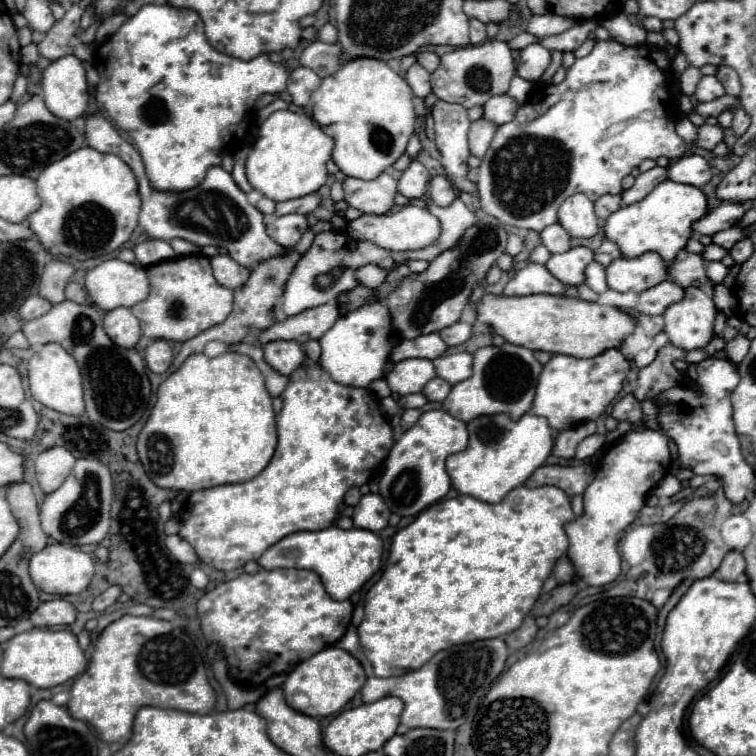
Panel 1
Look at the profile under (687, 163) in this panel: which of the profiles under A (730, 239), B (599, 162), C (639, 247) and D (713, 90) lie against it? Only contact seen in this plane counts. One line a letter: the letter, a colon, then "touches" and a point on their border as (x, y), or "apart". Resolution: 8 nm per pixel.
A: apart
B: touches (679, 157)
C: touches (683, 183)
D: apart

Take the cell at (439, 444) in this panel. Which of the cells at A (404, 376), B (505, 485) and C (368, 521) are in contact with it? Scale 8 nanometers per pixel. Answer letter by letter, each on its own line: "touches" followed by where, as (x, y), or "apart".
A: apart
B: touches (456, 453)
C: touches (385, 502)

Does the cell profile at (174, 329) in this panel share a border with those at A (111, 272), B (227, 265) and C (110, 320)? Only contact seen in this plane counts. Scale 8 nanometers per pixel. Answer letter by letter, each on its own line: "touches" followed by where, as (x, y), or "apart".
A: touches (148, 290)
B: touches (215, 278)
C: touches (134, 316)

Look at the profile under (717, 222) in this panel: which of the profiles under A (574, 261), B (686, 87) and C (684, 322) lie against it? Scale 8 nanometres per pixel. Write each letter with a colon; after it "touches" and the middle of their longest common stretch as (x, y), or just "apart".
A: apart
B: apart
C: apart

